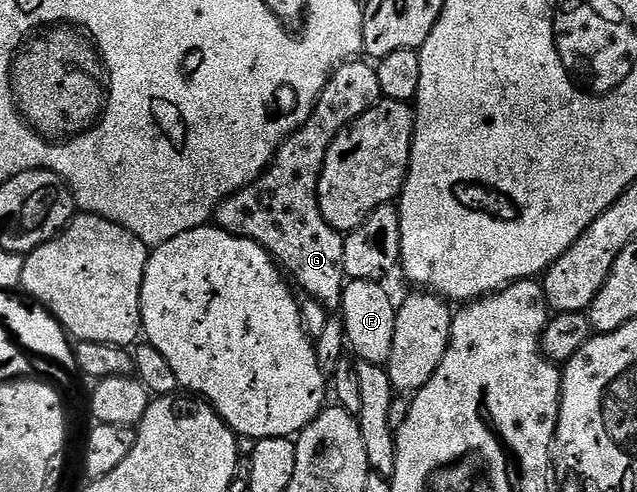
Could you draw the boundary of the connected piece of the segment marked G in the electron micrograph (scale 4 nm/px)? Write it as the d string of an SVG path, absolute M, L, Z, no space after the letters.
M365 59L346 61L330 75L327 87L323 87L317 105L311 111L307 123L303 123L303 127L295 130L282 143L269 168L262 173L259 179L255 179L250 185L243 187L235 195L231 195L226 201L221 202L215 210L215 224L218 229L227 231L236 237L246 237L262 245L278 266L288 274L292 284L298 290L302 289L305 297L315 298L320 305L330 311L340 310L341 296L347 284L343 267L345 237L336 233L327 223L327 219L323 219L323 211L319 207L317 198L319 179L331 143L335 143L335 139L344 129L355 124L380 100L382 100L382 95L376 68Z

